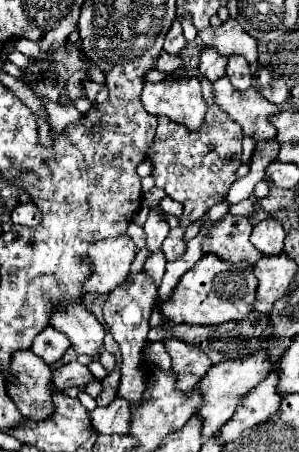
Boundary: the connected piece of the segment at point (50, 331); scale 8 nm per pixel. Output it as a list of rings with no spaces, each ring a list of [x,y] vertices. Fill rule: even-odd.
[[[46,327],[32,343],[32,353],[42,357],[46,363],[56,363],[66,349],[70,347],[70,339],[64,333],[58,333],[54,327]]]

